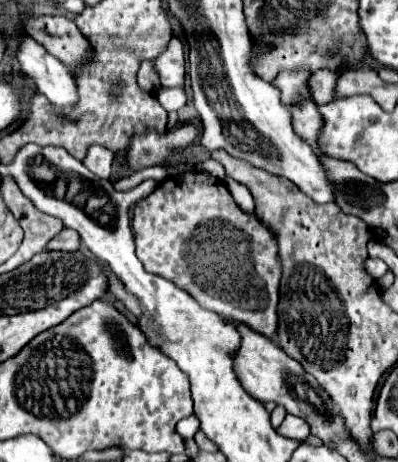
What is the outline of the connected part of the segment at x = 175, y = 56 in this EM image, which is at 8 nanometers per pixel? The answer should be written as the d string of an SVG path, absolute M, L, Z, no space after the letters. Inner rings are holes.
M171 36L167 48L155 60L151 60L151 66L157 72L163 88L183 88L185 86L183 38Z

